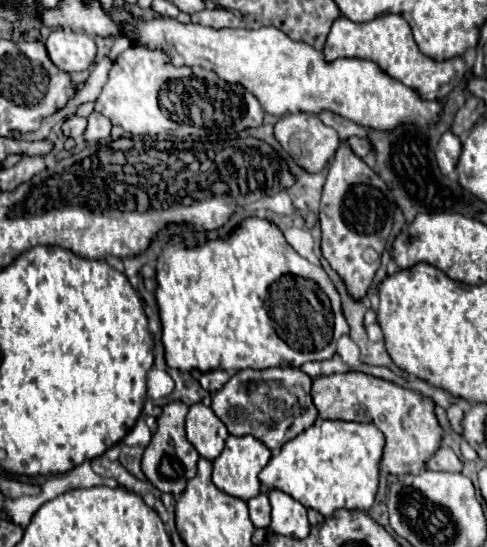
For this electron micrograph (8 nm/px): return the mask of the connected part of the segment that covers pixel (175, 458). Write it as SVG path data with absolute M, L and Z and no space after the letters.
M182 401L168 403L162 409L162 415L158 417L158 429L142 457L142 471L148 477L148 481L162 493L170 493L174 497L180 497L188 481L196 477L196 465L200 459L200 453L192 447L192 443L186 439L184 433L186 413L188 413L188 405L184 405Z

